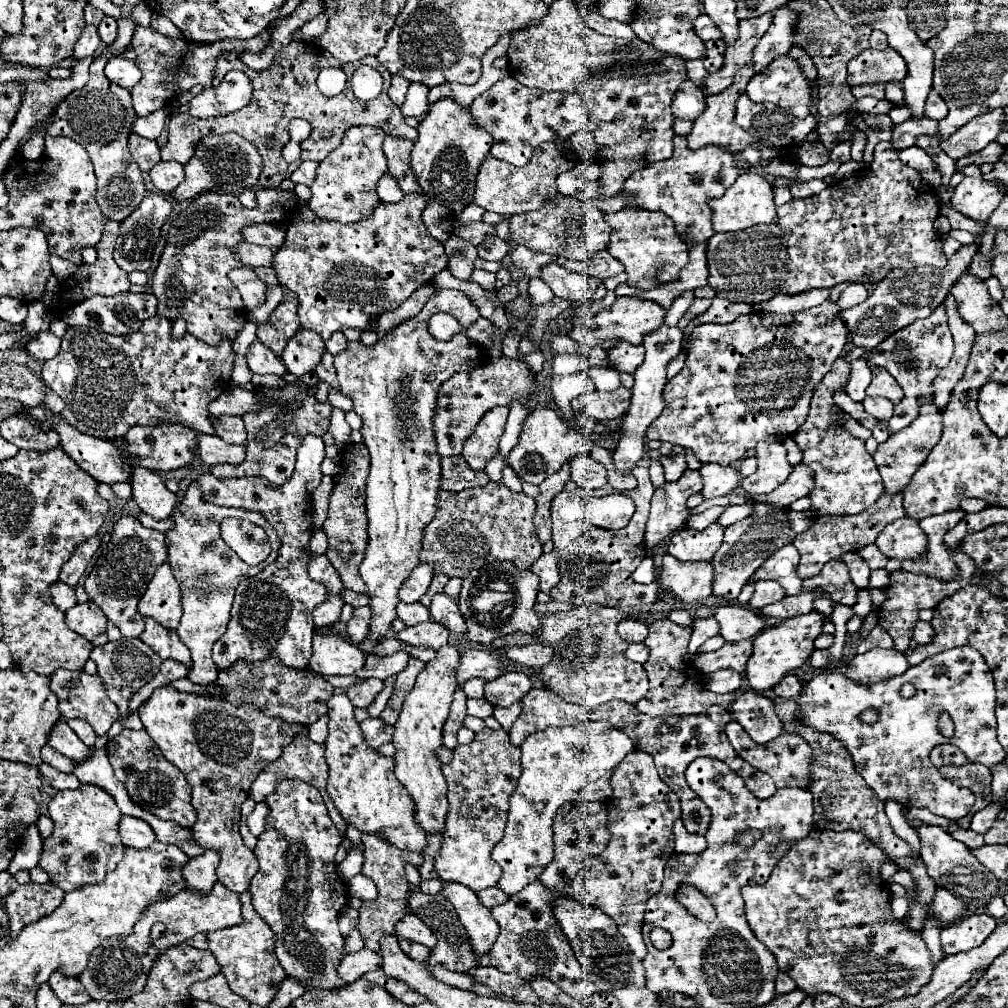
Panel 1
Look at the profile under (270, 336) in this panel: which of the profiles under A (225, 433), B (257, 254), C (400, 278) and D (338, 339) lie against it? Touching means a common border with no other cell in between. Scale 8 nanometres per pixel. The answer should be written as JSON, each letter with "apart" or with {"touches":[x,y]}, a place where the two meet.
{"A":"apart","B":"apart","C":{"touches":[297,313]},"D":"apart"}

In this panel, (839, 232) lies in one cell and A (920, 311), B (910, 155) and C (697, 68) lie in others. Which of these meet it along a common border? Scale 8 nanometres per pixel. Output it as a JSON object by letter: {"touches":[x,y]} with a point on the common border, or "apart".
{"A":{"touches":[911,268]},"B":{"touches":[905,164]},"C":"apart"}

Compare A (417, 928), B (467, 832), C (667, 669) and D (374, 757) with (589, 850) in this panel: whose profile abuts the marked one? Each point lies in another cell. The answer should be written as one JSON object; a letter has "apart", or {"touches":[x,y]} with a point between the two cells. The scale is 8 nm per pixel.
{"A":"apart","B":"apart","C":"apart","D":"apart"}

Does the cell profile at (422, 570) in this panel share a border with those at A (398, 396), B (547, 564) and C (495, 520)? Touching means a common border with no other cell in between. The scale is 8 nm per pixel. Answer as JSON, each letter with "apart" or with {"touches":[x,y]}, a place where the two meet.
{"A":{"touches":[404,581]},"B":"apart","C":{"touches":[429,564]}}

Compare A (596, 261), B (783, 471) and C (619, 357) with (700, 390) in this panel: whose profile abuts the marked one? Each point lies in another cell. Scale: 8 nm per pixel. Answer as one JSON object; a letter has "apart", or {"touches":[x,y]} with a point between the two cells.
{"A":"apart","B":{"touches":[768,441]},"C":"apart"}

